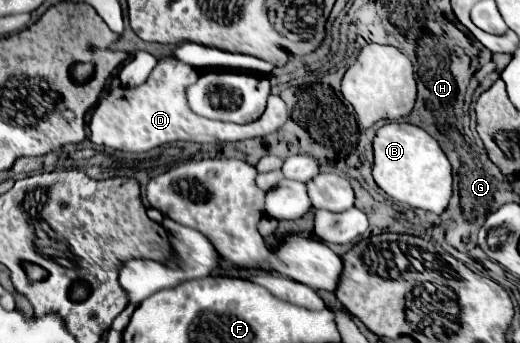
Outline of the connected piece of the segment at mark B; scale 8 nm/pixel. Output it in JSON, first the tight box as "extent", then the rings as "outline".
{"extent":[374,122,452,214],"outline":[[[390,122],[378,128],[374,138],[376,184],[400,204],[442,214],[452,196],[452,166],[440,144],[422,128],[408,122]]]}

